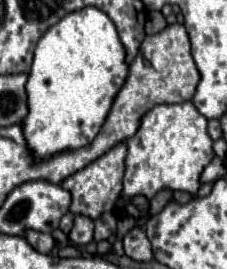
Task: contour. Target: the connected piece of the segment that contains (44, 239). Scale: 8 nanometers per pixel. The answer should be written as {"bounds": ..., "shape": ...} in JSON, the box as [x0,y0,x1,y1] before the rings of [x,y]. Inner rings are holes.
{"bounds":[36,233,54,253],"shape":[[[38,233],[38,239],[36,239],[36,251],[40,253],[50,253],[54,247],[54,239],[50,233]]]}

